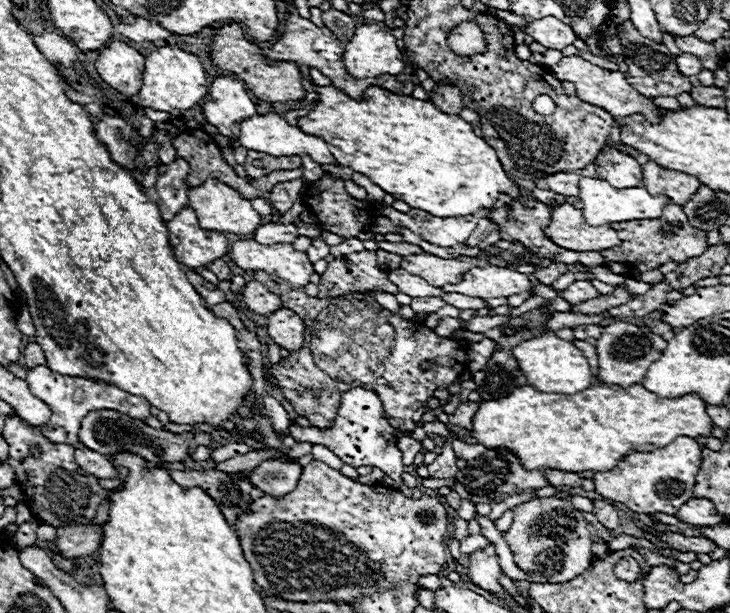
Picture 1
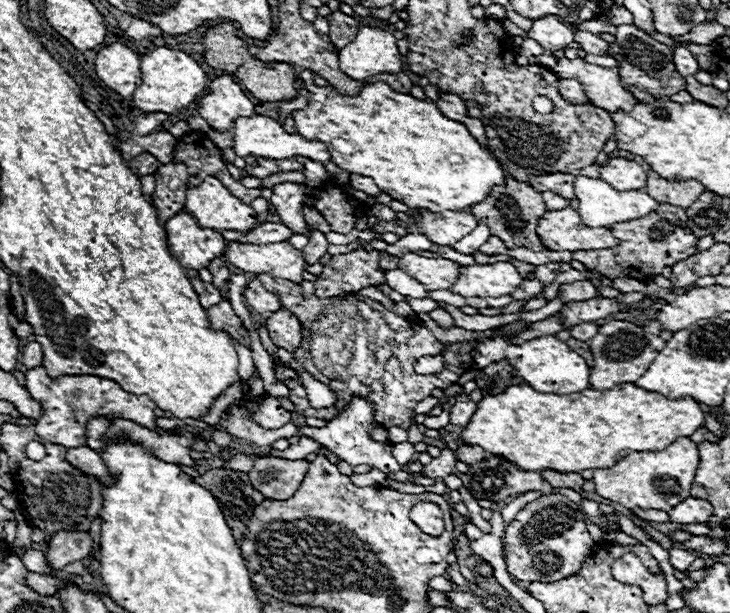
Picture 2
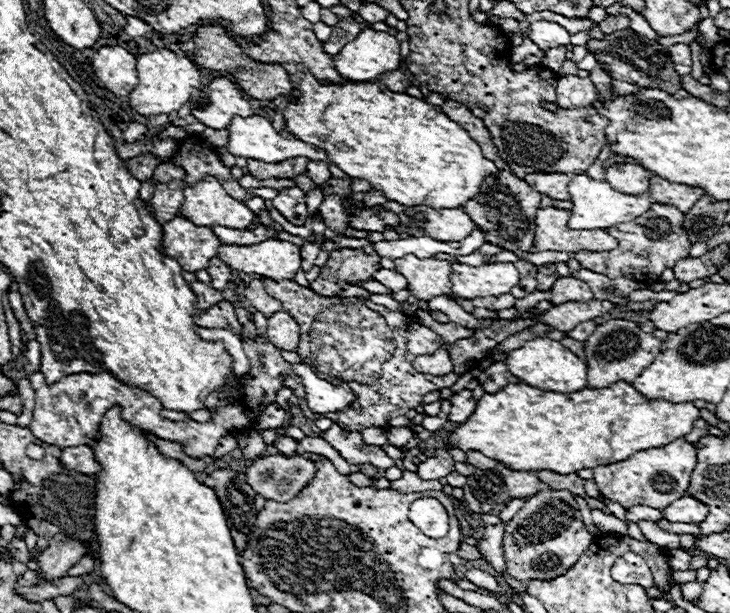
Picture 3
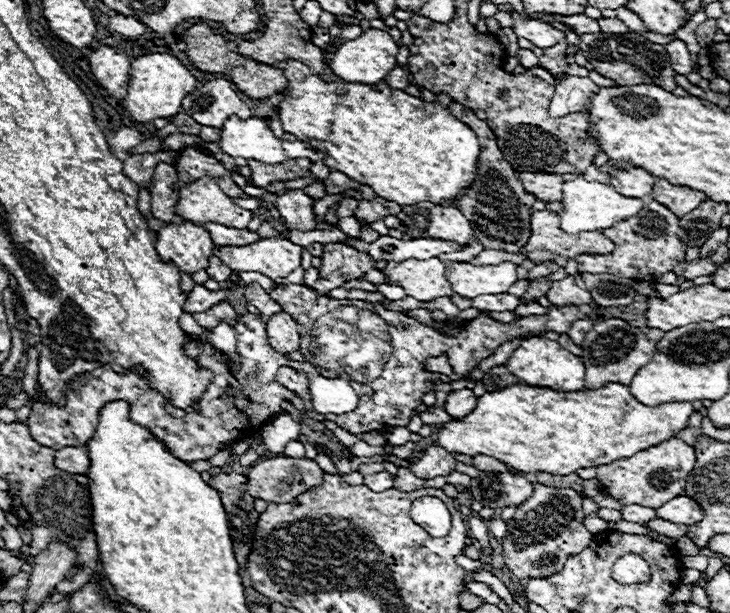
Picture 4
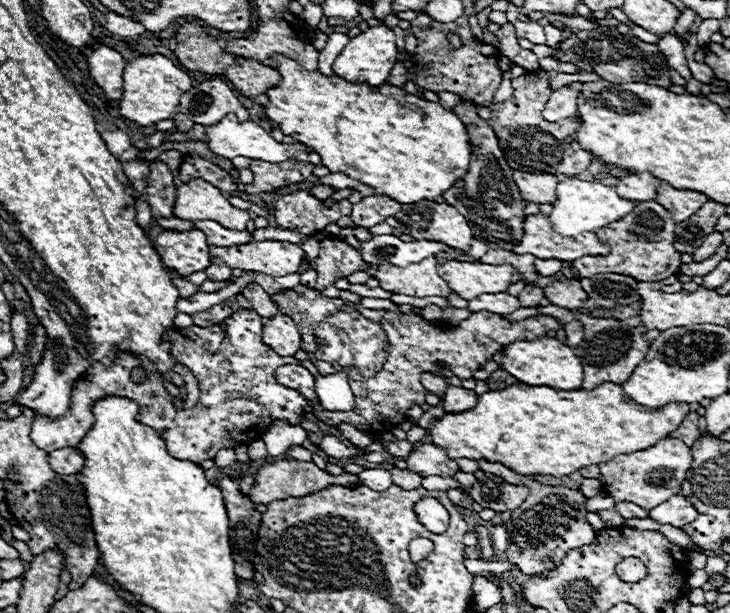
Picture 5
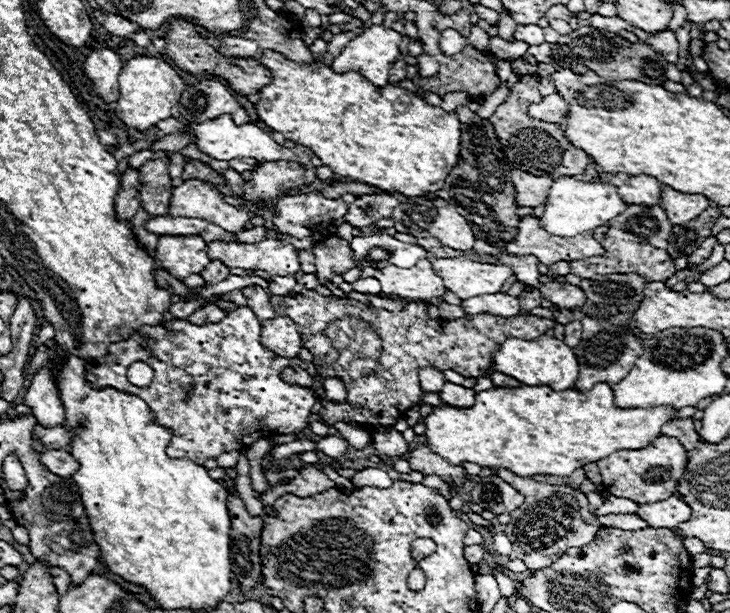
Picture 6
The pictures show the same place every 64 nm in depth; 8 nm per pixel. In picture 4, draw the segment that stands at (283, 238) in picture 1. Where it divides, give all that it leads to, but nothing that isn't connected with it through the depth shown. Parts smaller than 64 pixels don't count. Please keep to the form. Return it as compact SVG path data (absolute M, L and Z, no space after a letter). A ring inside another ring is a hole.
M206 222L202 226L206 226L206 230L216 246L246 246L250 242L258 242L258 238L260 238L258 232L226 228L226 226L216 224L216 222Z

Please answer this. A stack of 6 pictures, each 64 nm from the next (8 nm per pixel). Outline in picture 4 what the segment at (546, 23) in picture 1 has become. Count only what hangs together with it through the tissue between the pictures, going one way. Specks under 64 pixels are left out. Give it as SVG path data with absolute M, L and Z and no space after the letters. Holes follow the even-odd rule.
M514 14L512 22L514 22L514 32L518 38L526 38L540 48L550 48L564 38L564 32L540 20L524 20L520 14Z

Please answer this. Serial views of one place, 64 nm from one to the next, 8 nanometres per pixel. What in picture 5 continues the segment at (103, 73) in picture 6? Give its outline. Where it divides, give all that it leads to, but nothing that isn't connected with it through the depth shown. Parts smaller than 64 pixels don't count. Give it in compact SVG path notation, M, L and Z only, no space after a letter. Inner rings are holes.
M100 46L88 56L88 72L92 80L102 88L102 92L110 100L122 98L124 68L126 68L126 60L108 46Z

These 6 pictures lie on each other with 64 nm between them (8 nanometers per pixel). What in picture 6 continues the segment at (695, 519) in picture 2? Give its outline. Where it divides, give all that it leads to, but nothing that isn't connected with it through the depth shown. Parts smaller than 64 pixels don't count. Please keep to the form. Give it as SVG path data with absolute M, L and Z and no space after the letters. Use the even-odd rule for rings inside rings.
M670 496L654 504L638 504L636 512L652 528L674 528L690 518L690 508L680 500L680 496Z

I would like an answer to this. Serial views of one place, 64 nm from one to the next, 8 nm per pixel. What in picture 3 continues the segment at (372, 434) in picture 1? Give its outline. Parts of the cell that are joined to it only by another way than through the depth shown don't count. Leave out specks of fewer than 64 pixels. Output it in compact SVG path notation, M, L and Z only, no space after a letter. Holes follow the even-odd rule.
M332 424L330 430L324 432L322 436L334 450L340 452L340 456L350 462L350 464L374 464L380 470L388 470L394 466L394 460L388 458L378 446L366 446L362 442L360 432L348 432L340 428L338 424ZM364 444L364 446L362 446Z

